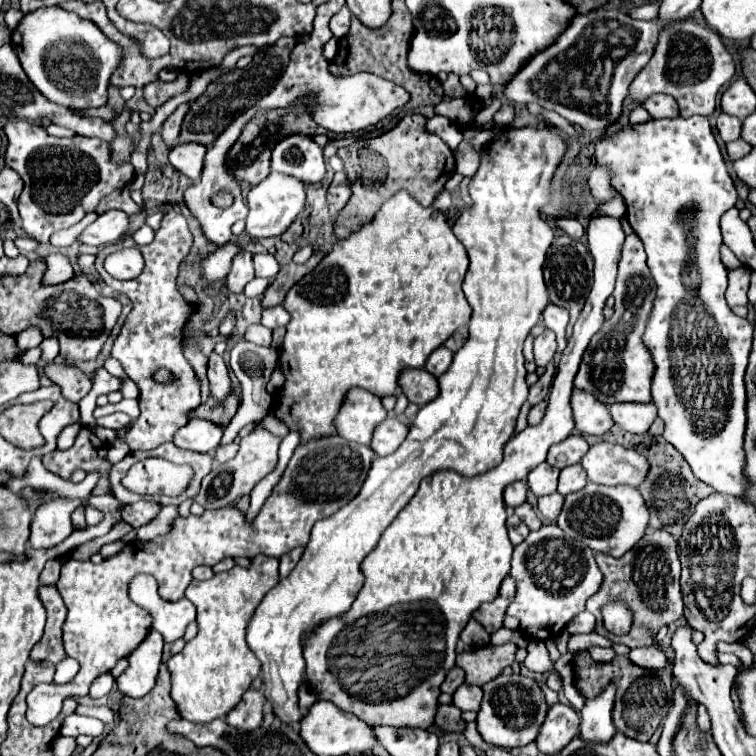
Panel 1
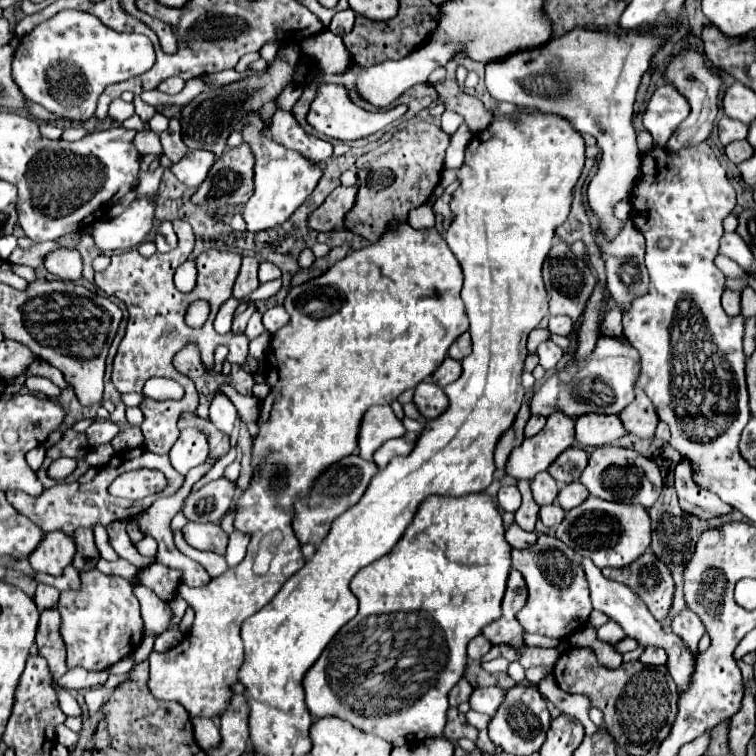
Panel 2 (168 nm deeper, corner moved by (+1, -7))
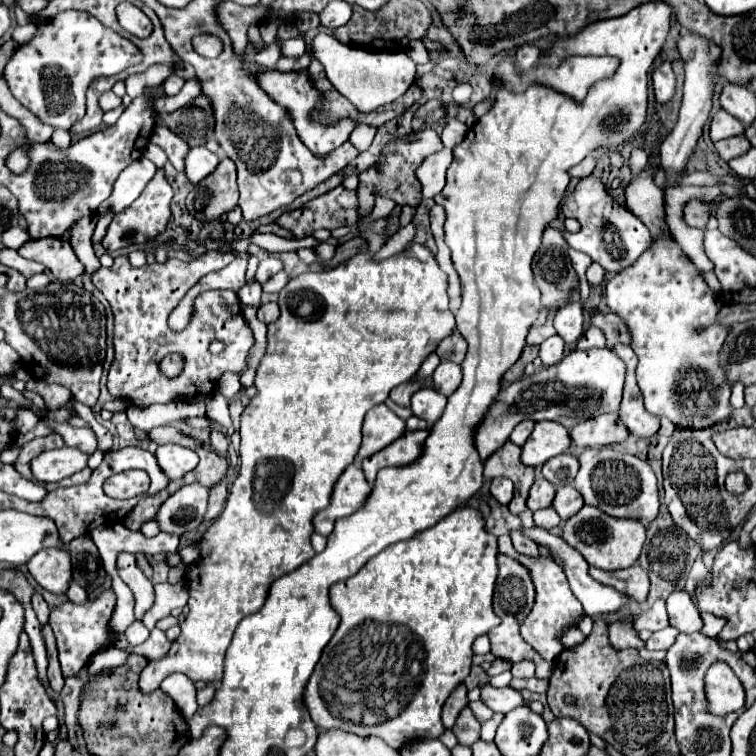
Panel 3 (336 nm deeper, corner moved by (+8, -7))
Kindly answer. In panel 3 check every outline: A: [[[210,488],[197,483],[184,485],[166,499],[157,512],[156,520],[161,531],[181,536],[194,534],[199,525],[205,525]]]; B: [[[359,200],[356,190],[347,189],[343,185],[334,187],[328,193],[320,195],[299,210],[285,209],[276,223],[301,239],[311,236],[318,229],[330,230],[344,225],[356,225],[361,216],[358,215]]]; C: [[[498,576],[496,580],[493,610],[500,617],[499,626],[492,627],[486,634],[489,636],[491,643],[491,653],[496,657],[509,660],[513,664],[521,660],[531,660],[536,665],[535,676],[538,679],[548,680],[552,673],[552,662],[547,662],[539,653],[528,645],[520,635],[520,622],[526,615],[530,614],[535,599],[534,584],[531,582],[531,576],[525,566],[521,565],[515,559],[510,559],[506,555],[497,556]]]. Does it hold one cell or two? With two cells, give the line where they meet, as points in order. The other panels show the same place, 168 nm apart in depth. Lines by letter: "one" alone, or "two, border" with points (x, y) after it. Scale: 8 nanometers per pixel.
A: one
B: one
C: one

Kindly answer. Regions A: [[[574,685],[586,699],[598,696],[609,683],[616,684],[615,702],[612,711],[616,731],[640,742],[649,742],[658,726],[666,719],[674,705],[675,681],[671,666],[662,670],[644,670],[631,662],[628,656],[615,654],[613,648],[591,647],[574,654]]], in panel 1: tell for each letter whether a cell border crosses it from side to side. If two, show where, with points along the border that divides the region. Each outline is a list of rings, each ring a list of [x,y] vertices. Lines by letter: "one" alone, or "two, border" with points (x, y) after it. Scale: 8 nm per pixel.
A: two, border (587, 650), (587, 654), (596, 661), (609, 660), (615, 654)

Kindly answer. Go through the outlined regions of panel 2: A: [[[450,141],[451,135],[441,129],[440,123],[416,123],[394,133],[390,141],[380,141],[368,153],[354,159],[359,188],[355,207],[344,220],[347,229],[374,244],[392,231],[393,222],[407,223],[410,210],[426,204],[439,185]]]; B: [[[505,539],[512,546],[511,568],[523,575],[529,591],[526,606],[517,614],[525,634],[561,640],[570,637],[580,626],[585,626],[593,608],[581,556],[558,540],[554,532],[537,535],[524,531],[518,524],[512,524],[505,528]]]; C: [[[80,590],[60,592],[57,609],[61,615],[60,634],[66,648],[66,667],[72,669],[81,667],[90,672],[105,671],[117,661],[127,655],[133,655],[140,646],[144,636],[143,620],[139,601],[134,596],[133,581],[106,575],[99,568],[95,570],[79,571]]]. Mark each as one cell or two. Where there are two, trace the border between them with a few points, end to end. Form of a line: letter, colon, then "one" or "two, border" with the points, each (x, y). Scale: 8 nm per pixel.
A: one
B: two, border (539, 535), (532, 546), (512, 548)
C: one

